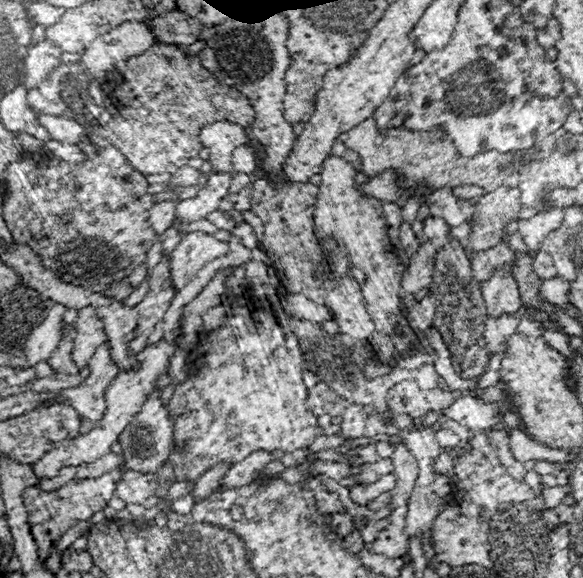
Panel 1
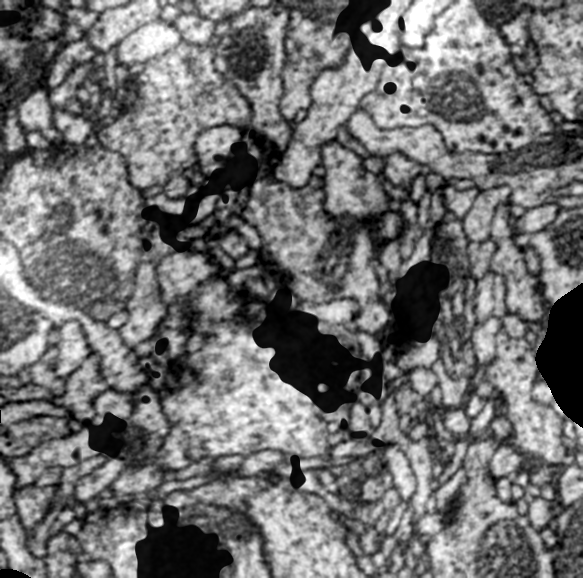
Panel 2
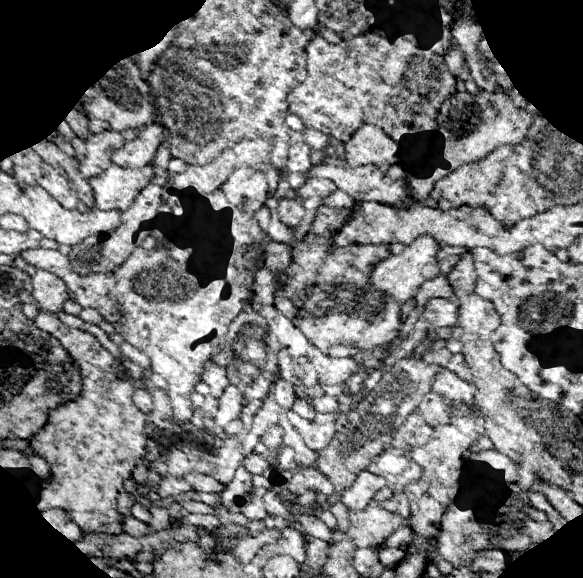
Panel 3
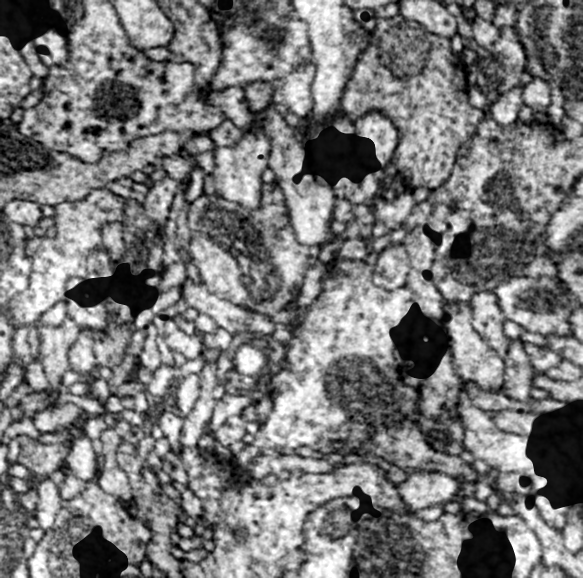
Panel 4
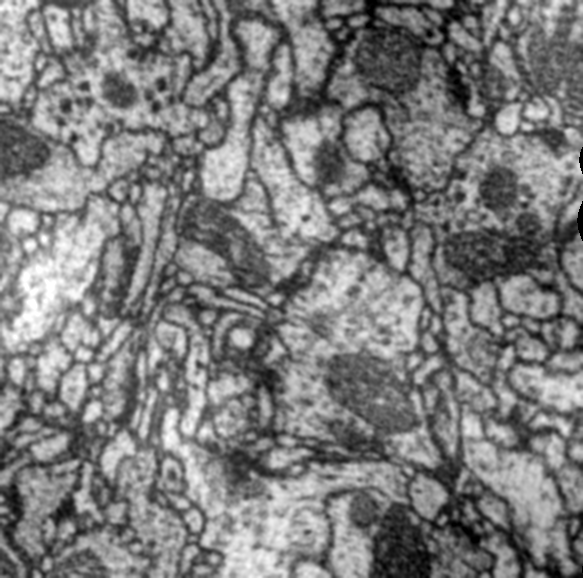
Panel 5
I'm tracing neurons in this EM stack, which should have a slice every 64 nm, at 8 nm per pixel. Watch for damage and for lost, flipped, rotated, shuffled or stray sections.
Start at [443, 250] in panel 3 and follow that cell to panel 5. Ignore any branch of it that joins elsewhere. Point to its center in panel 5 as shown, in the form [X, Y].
[215, 133]

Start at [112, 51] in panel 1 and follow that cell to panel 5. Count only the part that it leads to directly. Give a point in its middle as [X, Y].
[411, 18]

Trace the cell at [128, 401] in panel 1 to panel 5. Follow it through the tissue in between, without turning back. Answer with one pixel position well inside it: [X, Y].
[534, 507]

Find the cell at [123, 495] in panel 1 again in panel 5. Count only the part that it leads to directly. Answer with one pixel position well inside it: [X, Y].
[427, 495]

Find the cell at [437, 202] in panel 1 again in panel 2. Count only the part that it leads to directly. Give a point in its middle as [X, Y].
[459, 203]

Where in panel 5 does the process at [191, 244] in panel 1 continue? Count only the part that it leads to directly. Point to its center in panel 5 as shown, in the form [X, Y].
[396, 248]

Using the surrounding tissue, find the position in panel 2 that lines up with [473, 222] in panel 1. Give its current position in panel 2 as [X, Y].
[471, 214]

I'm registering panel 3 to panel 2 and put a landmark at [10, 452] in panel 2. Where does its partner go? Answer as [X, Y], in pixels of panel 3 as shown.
[10, 171]

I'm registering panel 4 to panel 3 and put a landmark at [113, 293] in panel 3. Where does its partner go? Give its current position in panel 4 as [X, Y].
[387, 438]

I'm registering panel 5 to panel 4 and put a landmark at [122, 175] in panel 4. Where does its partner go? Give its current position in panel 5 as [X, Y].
[120, 178]

